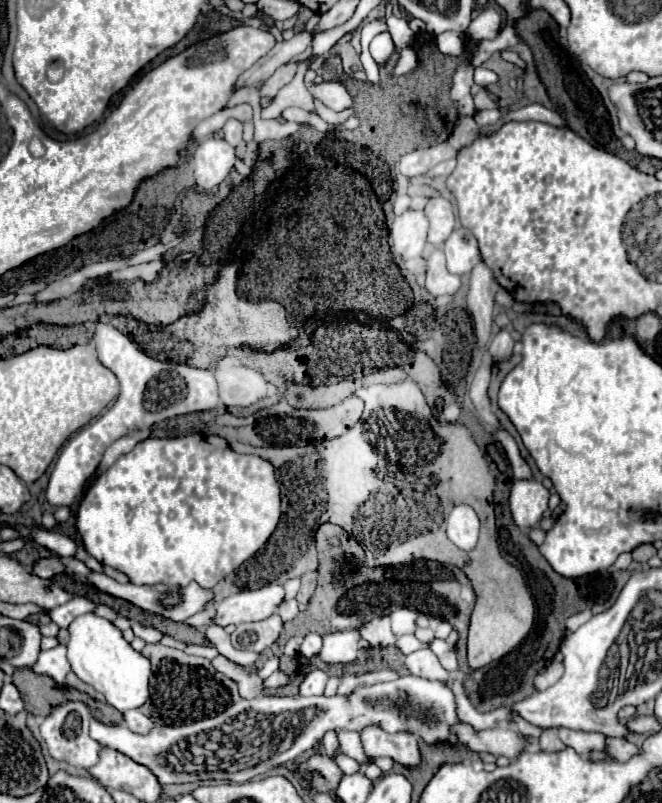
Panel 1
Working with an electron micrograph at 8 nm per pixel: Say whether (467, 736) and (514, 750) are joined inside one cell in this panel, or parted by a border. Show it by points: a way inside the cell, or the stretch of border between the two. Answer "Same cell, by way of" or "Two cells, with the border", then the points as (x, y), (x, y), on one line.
Same cell, by way of (485, 741)

